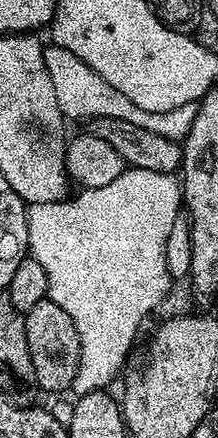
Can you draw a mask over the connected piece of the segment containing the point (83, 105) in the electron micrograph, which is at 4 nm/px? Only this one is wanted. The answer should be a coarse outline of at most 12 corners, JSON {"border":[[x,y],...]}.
{"border":[[70,49],[44,52],[65,120],[113,119],[177,141],[196,106],[138,109]]}

